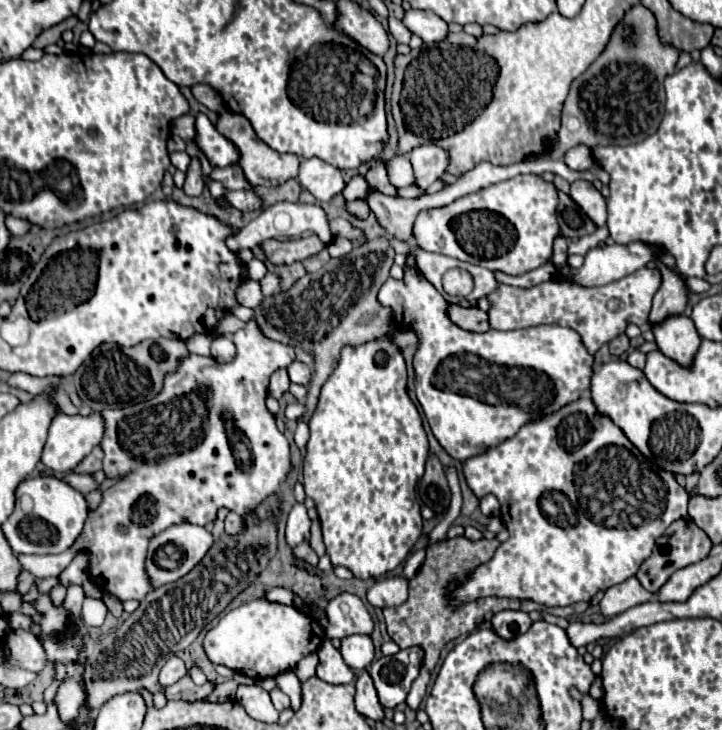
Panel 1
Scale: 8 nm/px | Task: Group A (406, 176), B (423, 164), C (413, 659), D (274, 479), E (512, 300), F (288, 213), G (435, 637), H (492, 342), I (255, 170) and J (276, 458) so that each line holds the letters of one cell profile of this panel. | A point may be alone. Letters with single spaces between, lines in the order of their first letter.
A
B
C
D J
E
F
G
H
I

